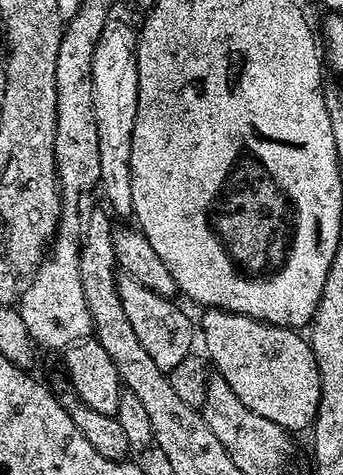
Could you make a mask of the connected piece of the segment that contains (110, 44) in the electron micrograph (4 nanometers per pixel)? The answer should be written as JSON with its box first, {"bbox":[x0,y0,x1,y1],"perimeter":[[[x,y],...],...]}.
{"bbox":[92,19,140,220],"perimeter":[[[111,19],[103,28],[98,46],[95,47],[92,81],[101,155],[100,188],[102,192],[104,190],[113,208],[111,211],[114,214],[116,212],[119,219],[126,220],[133,212],[132,168],[129,166],[129,160],[134,118],[137,116],[137,98],[140,96],[136,56],[139,35],[135,27],[116,19]]]}

